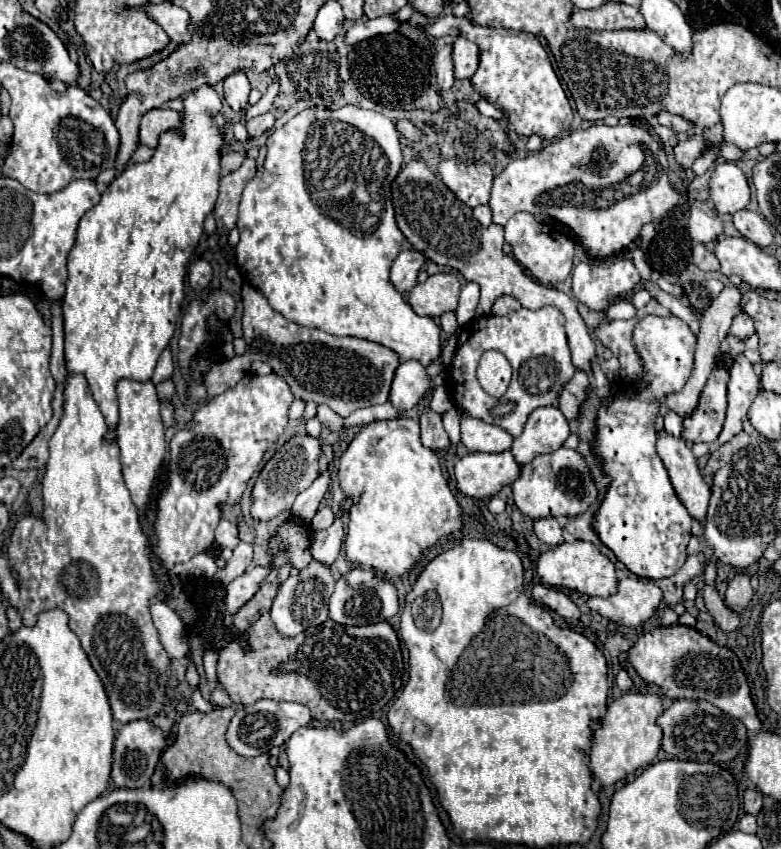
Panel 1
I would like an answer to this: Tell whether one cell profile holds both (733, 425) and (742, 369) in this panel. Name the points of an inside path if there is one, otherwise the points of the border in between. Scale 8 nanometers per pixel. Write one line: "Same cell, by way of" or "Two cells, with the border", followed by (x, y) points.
Same cell, by way of (734, 390)

